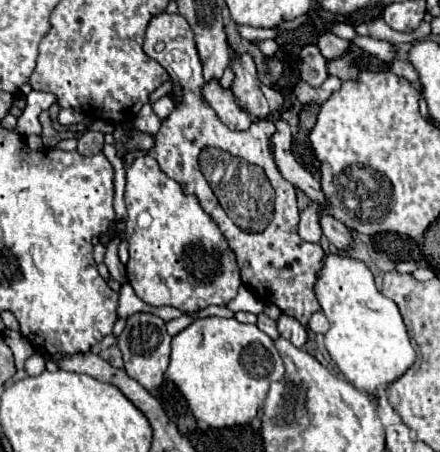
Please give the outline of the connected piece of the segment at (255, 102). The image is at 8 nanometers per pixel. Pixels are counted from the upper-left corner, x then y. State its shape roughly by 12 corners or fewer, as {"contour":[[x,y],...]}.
{"contour":[[233,55],[235,99],[253,117],[265,119],[269,107],[259,89],[249,55]]}

